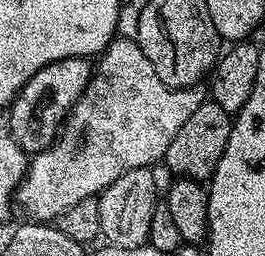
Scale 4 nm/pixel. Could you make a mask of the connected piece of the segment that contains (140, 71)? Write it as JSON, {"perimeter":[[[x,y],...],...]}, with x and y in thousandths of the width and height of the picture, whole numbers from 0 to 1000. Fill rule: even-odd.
{"perimeter":[[[434,141],[366,230],[332,344],[317,344],[302,391],[264,426],[204,559],[109,621],[98,691],[60,746],[64,801],[83,801],[87,828],[117,855],[189,875],[302,781],[404,742],[426,711],[453,703],[453,688],[468,688],[468,672],[498,672],[498,656],[577,652],[581,633],[608,637],[634,594],[634,563],[649,563],[649,531],[679,516],[694,469],[709,469],[709,453],[725,453],[725,438],[740,438],[781,383],[781,355],[758,332],[664,352],[619,328],[619,313],[589,297],[574,234],[543,219],[528,172],[502,145]]]}

